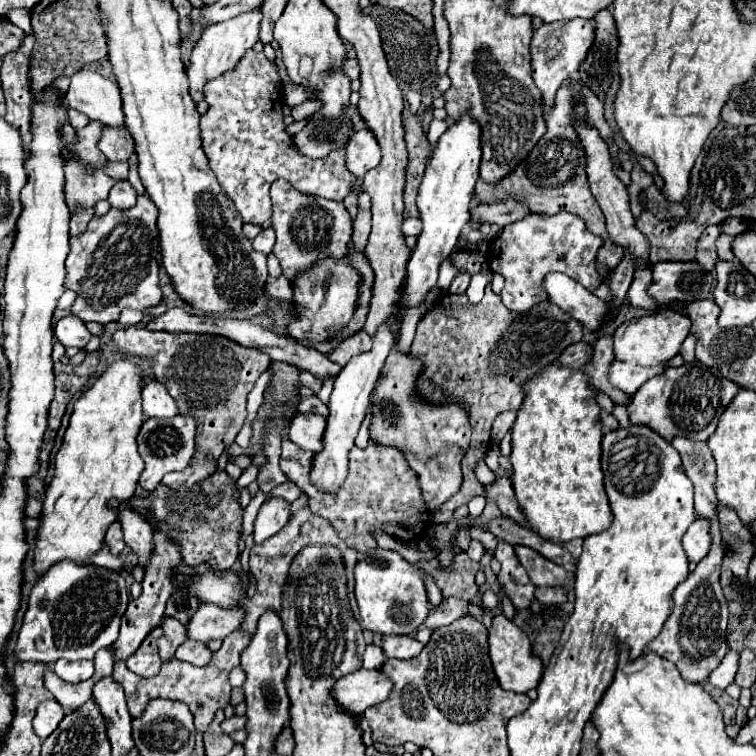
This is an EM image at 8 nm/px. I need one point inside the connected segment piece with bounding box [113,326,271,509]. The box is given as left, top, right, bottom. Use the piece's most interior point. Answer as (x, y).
(210, 377)

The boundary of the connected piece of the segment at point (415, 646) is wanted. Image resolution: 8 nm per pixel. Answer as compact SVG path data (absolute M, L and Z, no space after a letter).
M383 637L383 653L389 659L411 659L421 653L423 645L415 637Z

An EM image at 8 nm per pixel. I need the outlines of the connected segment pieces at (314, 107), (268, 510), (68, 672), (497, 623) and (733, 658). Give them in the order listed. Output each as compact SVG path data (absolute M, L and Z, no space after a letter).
M306 100L304 103L291 108L291 116L294 121L300 121L321 108L321 102Z
M279 497L267 499L261 505L255 519L255 541L265 541L275 533L279 533L279 529L283 529L289 517L291 517L291 503Z
M57 661L53 671L67 683L81 683L93 675L93 661Z
M495 615L493 625L489 629L489 657L493 661L495 675L499 679L499 685L507 691L515 693L527 693L529 689L535 689L543 675L543 661L533 653L531 641L513 621L509 621L505 615Z
M729 651L725 655L725 659L721 661L721 665L711 673L709 683L719 687L719 689L725 689L727 685L731 685L735 681L737 669L739 669L739 653L737 651Z

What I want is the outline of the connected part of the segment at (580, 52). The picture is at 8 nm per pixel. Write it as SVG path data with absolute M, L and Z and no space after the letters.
M583 19L557 21L551 25L541 25L531 39L531 69L533 81L541 89L541 99L547 111L555 105L555 93L565 79L575 79L579 73L579 65L585 61L587 51L591 49L595 39L595 23Z

